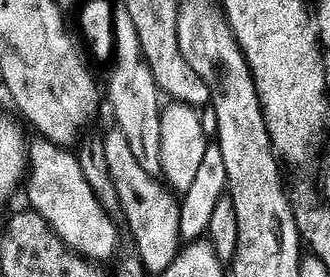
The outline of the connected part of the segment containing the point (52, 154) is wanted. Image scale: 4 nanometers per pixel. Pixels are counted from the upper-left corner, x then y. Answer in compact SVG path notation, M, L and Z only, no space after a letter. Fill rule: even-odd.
M37 137L28 144L29 169L27 172L27 191L29 187L28 206L47 221L47 225L65 242L70 251L77 252L82 259L90 261L112 260L118 254L117 227L113 224L114 216L103 209L103 205L95 197L91 185L87 185L87 177L81 168L81 160L72 150L56 147L46 139Z

